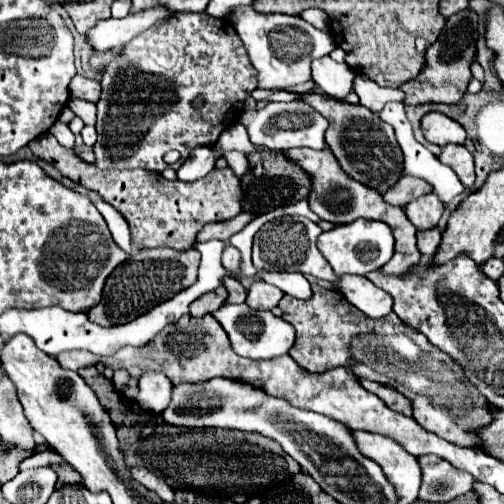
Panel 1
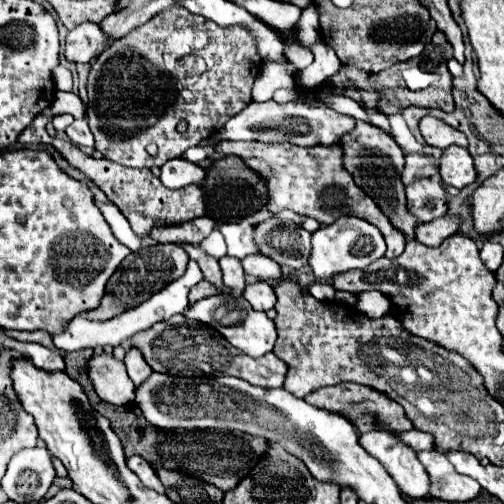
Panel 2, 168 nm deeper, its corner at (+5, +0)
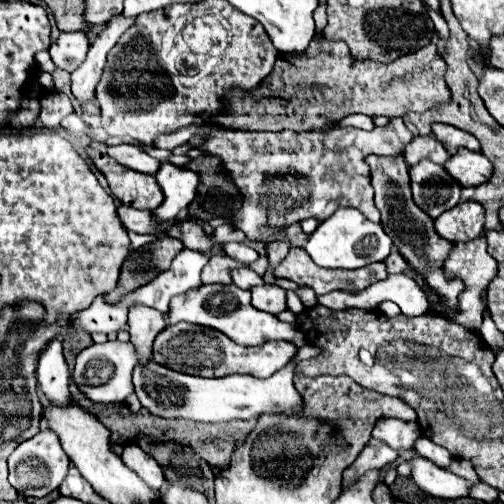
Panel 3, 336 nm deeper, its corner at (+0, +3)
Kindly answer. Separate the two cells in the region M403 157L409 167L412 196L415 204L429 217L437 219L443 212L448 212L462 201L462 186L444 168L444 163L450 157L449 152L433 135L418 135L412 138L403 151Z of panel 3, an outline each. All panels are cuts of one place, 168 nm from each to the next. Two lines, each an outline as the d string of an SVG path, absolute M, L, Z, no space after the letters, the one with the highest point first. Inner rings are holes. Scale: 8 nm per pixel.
M430 134L412 138L403 151L403 157L407 166L410 167L425 159L433 161L435 164L444 165L450 155L440 142Z
M425 159L408 171L415 204L432 219L462 201L462 186L445 171L444 165Z

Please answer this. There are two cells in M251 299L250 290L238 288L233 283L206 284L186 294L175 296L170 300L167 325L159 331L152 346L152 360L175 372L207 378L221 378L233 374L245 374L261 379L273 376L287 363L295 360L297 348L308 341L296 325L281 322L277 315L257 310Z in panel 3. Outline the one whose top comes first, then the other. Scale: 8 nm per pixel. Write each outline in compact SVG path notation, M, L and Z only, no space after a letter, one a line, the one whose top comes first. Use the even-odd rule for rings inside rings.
M233 283L202 285L170 300L167 324L173 325L183 321L208 326L208 328L223 332L230 340L243 346L261 346L267 342L284 341L290 342L298 348L308 343L305 335L296 328L296 325L281 322L277 315L257 310L253 307L251 299L250 290L238 288Z
M181 321L173 325L167 324L159 331L152 346L152 360L183 374L207 378L245 374L265 379L295 360L296 351L296 346L284 341L267 342L261 346L243 346L233 342L219 330Z

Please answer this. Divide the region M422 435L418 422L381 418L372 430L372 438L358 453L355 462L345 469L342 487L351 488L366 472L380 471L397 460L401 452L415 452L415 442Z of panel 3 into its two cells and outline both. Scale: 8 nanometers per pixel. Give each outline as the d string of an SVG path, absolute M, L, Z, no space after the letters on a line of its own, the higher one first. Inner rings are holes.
M381 418L372 430L372 438L390 446L395 452L415 452L415 442L422 435L418 422L398 418Z
M371 438L363 450L358 453L355 462L345 469L342 475L342 487L351 488L366 472L380 471L381 468L397 460L398 452L383 442Z

